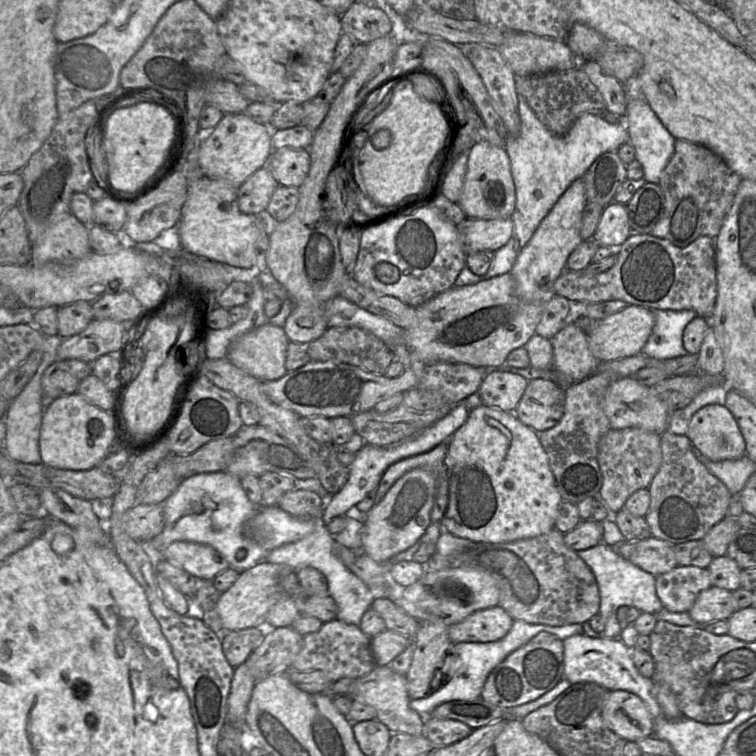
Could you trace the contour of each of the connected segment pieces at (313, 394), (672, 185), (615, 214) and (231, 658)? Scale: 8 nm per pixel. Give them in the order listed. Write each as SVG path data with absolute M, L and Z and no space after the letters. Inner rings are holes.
M311 361L296 370L286 372L277 380L263 381L262 391L273 403L300 417L322 416L333 419L373 410L381 400L417 387L419 379L418 366L409 366L397 378L387 378L345 363Z
M676 139L673 155L659 181L665 197L664 214L650 234L678 247L685 247L701 236L715 239L732 206L741 180L707 147Z
M612 201L604 207L592 239L599 246L617 249L630 234L626 205Z
M247 628L222 634L222 650L228 663L235 669L244 663L258 647L266 630Z

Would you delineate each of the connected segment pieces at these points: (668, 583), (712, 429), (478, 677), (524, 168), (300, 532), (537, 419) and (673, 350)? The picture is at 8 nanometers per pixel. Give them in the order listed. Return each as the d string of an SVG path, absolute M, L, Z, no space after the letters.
M677 566L655 579L656 593L663 608L688 612L698 595L712 586L707 568Z
M718 404L707 405L691 418L686 436L694 450L711 461L735 460L746 455L746 445L732 413Z
M515 620L510 631L502 639L487 642L473 643L462 642L452 644L448 649L439 672L442 673L442 687L425 698L410 701L410 708L421 714L429 716L431 712L440 704L454 700L474 700L481 696L484 684L491 671L499 665L509 654L529 642L540 632L548 632L562 641L566 638L583 634L582 624L570 624L566 626L548 626L543 624L530 624L523 620Z
M518 96L518 113L520 134L518 137L507 136L505 142L516 193L515 209L510 217L513 223L511 238L504 246L494 252L492 264L484 275L475 275L467 266L464 266L454 282L453 286L455 287L473 285L480 281L509 273L520 251L528 243L541 221L548 215L567 188L576 179L582 178L600 155L609 151L618 151L620 146L629 142L629 134L625 123L609 123L598 115L583 114L573 123L565 135L556 136L540 122L522 96Z
M226 471L199 473L189 478L186 478L184 480L181 480L178 488L171 496L168 497L168 499L163 503L162 506L163 506L163 514L164 514L164 520L165 520L164 529L155 538L148 541L149 547L144 546L145 549L149 548L152 554L160 555L158 551L162 551L169 544L176 541L186 541L186 542L209 545L213 547L215 550L217 550L219 553L221 553L225 558L225 560L228 562L230 568L236 570L238 573L250 570L254 568L256 565L260 564L261 562L266 561L267 556L272 550L279 548L285 544L289 544L303 539L307 535L311 534L316 529L317 524L321 522L321 520L304 520L304 519L294 517L277 506L268 507L264 505L253 504L245 494L240 483L240 479Z
M549 379L529 380L515 411L515 416L537 433L560 421L564 412L564 389Z
M652 310L655 323L642 354L658 360L674 359L687 354L682 337L686 325L698 315L691 310Z

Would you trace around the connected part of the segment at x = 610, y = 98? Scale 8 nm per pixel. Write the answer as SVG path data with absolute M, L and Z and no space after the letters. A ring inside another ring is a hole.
M595 61L581 62L579 68L601 93L607 110L616 116L625 116L628 100L623 84L605 73Z

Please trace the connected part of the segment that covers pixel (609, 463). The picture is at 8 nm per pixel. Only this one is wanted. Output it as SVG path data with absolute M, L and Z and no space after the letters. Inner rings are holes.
M626 428L610 429L600 439L597 459L602 486L596 498L602 501L608 512L617 513L631 494L639 489L648 489L662 462L660 436L638 428Z

